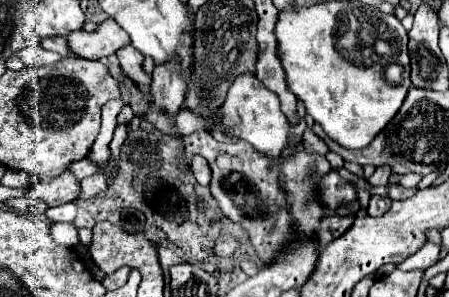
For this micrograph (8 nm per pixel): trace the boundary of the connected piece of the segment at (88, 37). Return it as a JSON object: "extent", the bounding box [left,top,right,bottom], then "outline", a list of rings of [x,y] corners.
{"extent":[67,18,131,60],"outline":[[[107,18],[103,24],[99,24],[95,32],[85,32],[85,30],[71,32],[67,40],[71,50],[79,58],[87,58],[87,60],[99,60],[111,56],[119,48],[131,42],[129,34],[123,28],[119,28],[119,24],[113,18]]]}

